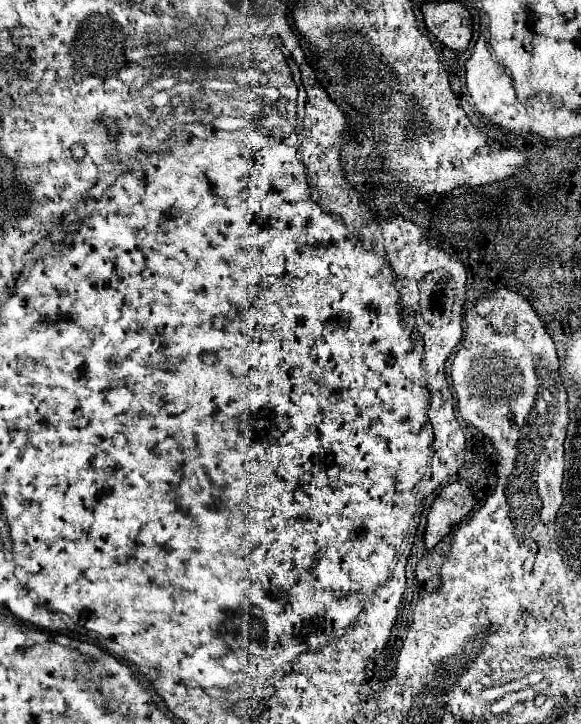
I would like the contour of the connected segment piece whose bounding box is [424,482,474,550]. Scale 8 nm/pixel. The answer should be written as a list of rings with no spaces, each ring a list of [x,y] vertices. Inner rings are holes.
[[[452,482],[440,490],[430,512],[424,532],[424,544],[432,550],[450,530],[466,518],[474,506],[474,496],[466,482]]]

